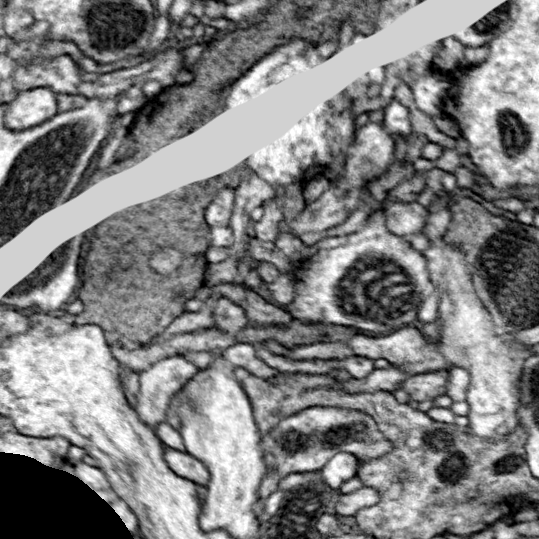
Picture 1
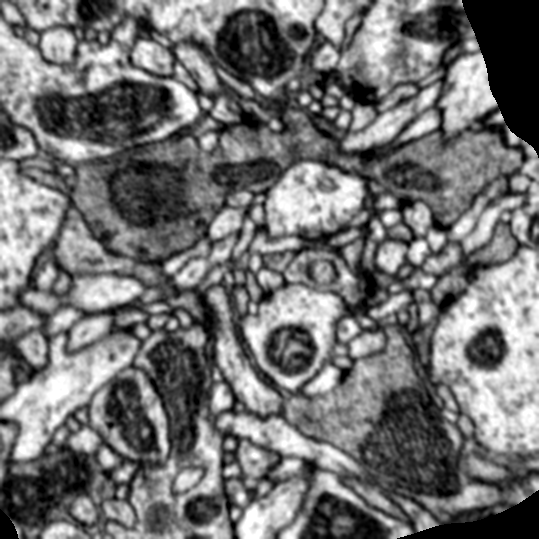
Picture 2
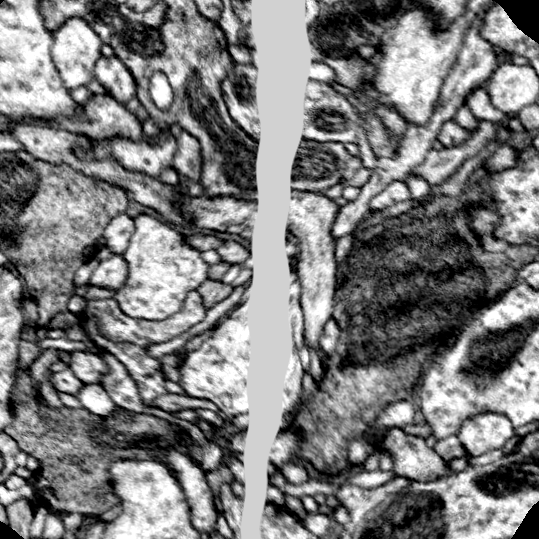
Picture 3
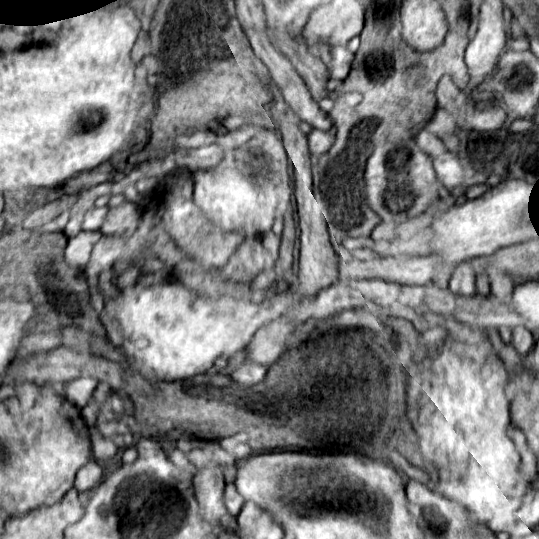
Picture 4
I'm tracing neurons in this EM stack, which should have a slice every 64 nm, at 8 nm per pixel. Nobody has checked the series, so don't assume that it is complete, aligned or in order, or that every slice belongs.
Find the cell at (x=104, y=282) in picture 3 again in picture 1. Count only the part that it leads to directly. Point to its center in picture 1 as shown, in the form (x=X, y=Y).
(x=402, y=219)

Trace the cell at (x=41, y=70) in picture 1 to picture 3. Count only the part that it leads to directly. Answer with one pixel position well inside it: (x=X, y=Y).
(x=414, y=459)

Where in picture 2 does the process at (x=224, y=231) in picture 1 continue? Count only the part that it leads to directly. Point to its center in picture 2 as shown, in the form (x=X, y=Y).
(x=229, y=220)

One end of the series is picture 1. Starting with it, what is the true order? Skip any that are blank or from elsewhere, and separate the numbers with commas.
1, 2, 4, 3

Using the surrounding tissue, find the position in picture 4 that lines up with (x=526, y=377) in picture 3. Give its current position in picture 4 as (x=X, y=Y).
(x=328, y=529)

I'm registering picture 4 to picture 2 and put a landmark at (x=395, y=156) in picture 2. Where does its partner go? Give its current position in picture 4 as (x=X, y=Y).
(x=65, y=326)

